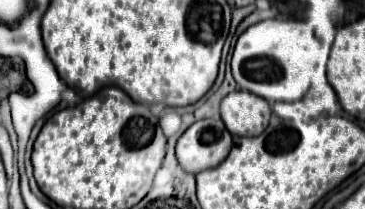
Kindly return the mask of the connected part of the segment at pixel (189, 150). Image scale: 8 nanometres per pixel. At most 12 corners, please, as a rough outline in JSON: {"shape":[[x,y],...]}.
{"shape":[[220,119],[192,123],[178,163],[200,173],[226,159],[232,135]]}

